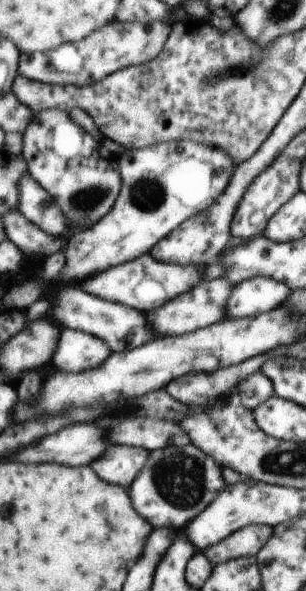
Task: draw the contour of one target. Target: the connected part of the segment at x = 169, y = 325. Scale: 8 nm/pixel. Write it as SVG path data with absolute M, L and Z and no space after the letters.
M224 276L209 281L202 280L192 290L179 295L178 298L172 298L152 313L148 313L146 319L158 337L160 335L182 335L188 331L212 326L213 323L220 322L222 318L226 317L226 302L228 302L233 287L234 285Z

